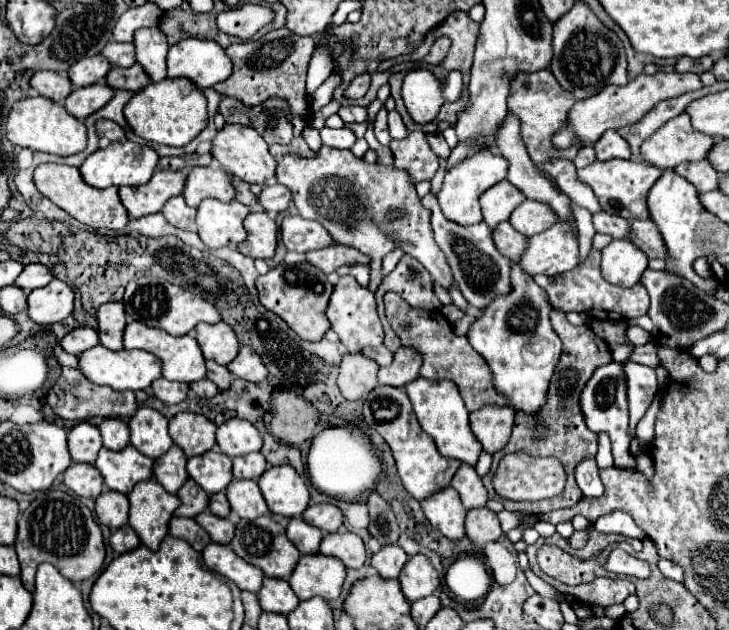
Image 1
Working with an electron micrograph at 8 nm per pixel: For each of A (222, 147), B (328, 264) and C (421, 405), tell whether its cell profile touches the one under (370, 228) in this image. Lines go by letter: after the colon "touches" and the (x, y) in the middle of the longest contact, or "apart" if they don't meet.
A: touches (275, 168)
B: touches (357, 249)
C: apart

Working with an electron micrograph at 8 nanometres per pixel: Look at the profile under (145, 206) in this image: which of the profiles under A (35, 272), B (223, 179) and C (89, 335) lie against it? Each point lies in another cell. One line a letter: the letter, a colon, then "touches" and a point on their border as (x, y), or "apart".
A: apart
B: touches (185, 182)
C: apart

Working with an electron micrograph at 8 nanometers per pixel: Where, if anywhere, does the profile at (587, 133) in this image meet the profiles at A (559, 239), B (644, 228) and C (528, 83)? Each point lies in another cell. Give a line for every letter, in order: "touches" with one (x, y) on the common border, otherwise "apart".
A: apart
B: apart
C: touches (565, 127)

